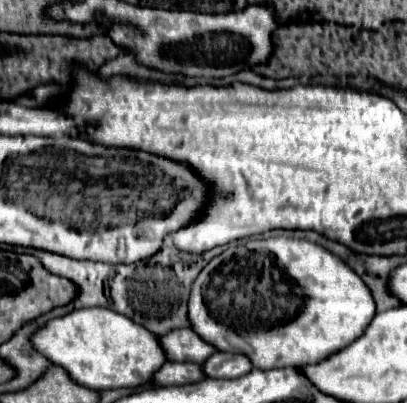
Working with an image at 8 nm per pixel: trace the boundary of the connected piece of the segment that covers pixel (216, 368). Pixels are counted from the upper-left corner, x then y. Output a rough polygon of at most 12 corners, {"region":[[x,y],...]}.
{"region":[[218,352],[204,362],[208,378],[248,374],[246,356]]}

